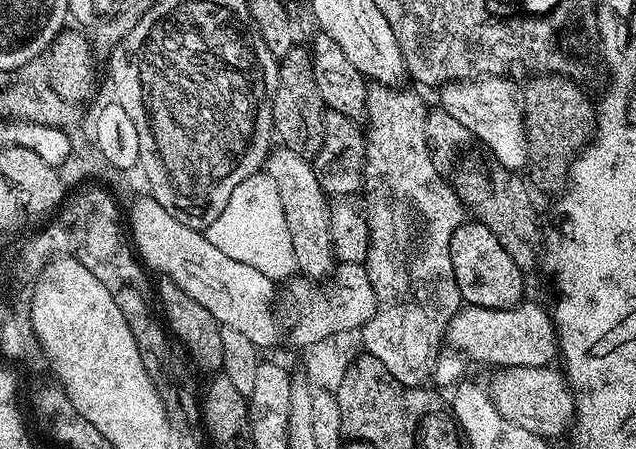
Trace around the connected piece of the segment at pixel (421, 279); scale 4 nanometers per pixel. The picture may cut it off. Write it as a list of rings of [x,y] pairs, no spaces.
[[[375,84],[367,92],[365,122],[371,127],[365,130],[367,159],[362,193],[367,194],[365,213],[371,235],[365,265],[375,293],[375,315],[361,328],[362,349],[381,360],[401,384],[423,386],[426,378],[434,375],[435,361],[445,346],[449,320],[461,309],[457,280],[453,276],[451,241],[453,232],[465,220],[465,211],[454,185],[443,179],[446,177],[431,159],[431,146],[425,136],[428,103],[423,103],[419,94],[398,94],[395,90],[398,89],[387,84]]]

